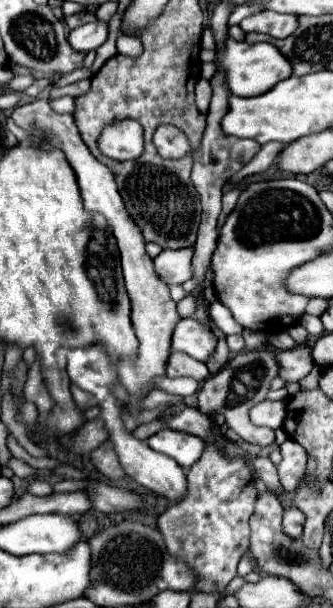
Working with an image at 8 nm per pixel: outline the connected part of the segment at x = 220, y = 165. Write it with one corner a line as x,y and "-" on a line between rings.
220,66
216,68
214,76
210,78
210,86
212,86
212,100
210,100
210,108
208,108
208,114
206,114
206,130
204,130
200,148
194,152
194,168
192,168
192,182
194,182
198,194
202,198
202,220
200,220
200,230
198,230
198,240
196,240
196,246
194,246
194,260
192,260
194,278
198,280
198,286
202,284
206,268
210,266
212,254
216,250
216,238
218,238
216,222
218,222
218,214
220,214
222,188
260,150
260,144
256,140
234,138
234,136
226,136
222,132
220,122
228,112
228,98
230,98
232,92
226,84
226,76
224,76
224,70

